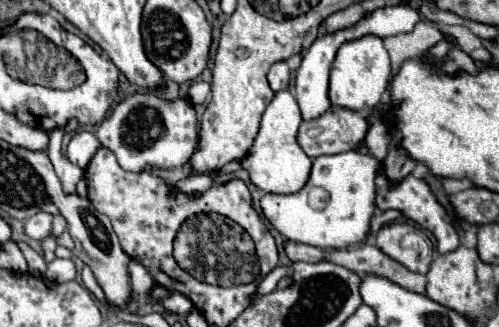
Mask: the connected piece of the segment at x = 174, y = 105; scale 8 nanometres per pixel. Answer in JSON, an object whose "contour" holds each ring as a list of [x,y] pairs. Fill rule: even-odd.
{"contour":[[[153,92],[131,94],[99,124],[97,140],[115,154],[119,166],[127,172],[137,174],[147,168],[177,168],[187,164],[197,146],[197,116],[187,98],[165,100]]]}

